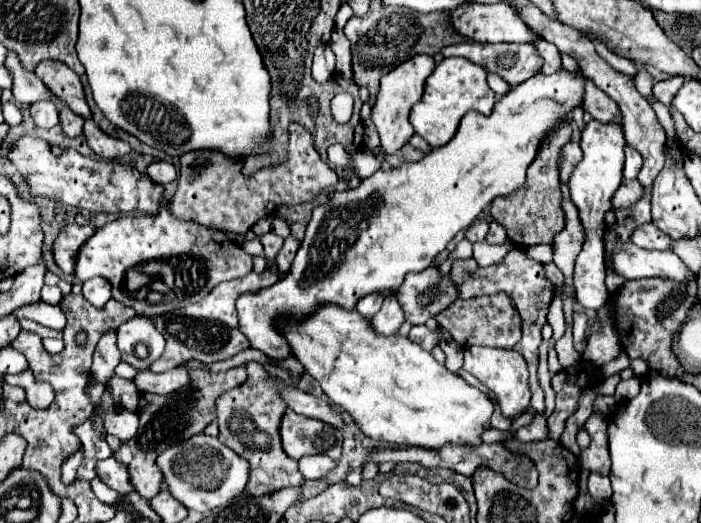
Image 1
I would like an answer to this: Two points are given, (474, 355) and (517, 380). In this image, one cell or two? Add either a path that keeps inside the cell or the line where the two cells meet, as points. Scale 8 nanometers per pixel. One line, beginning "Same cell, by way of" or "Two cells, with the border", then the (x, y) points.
Same cell, by way of (495, 367)

